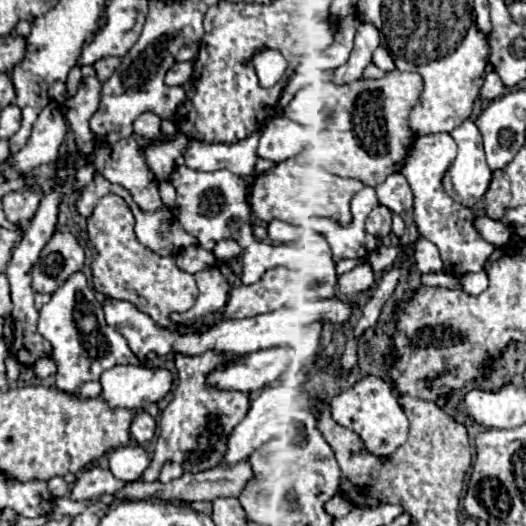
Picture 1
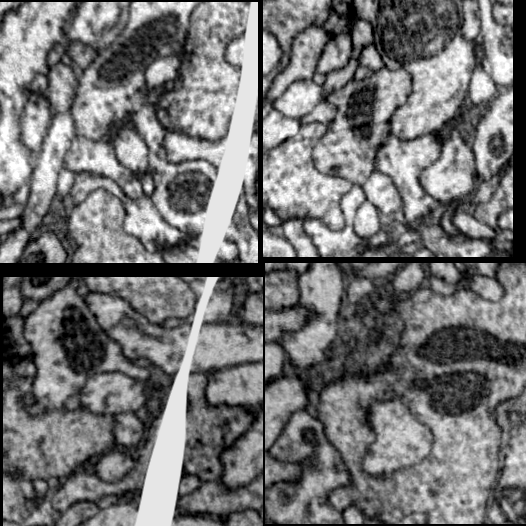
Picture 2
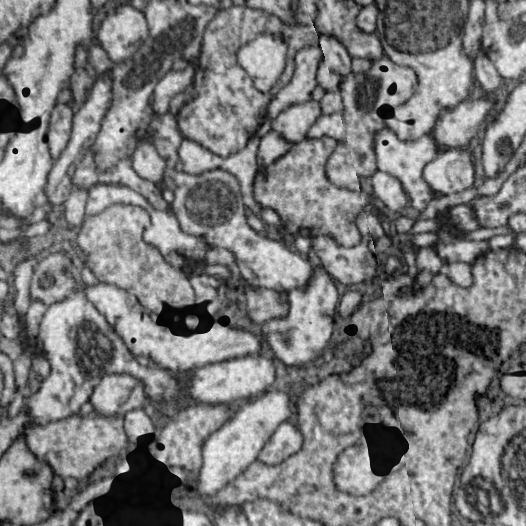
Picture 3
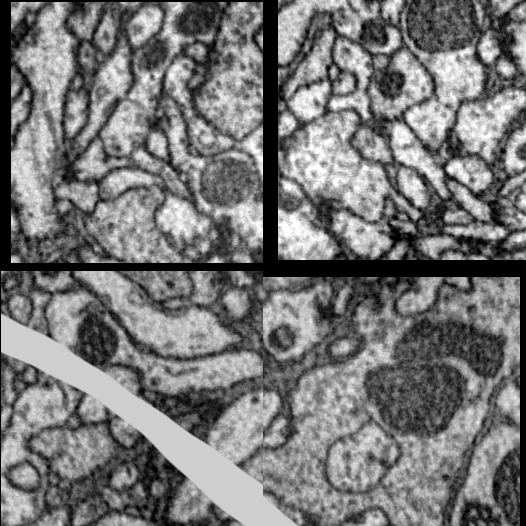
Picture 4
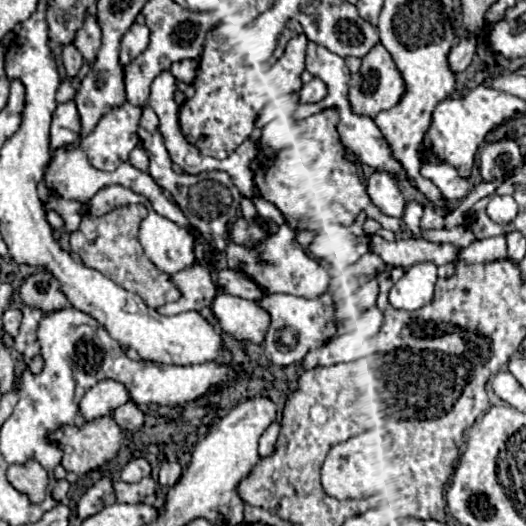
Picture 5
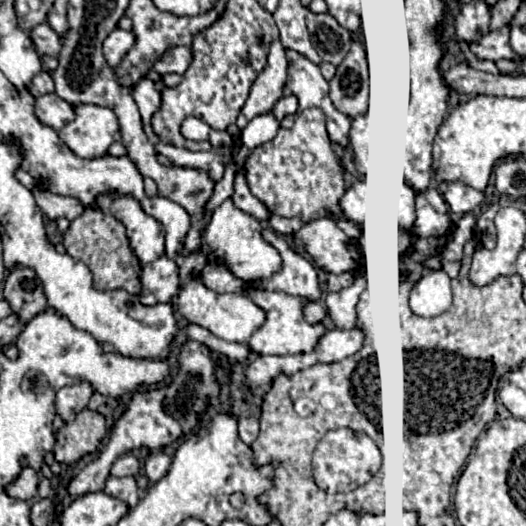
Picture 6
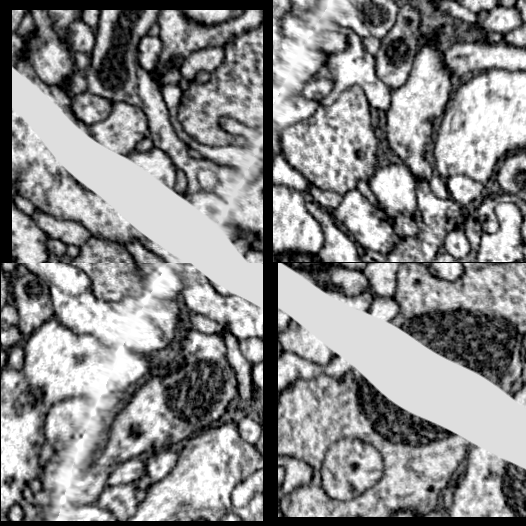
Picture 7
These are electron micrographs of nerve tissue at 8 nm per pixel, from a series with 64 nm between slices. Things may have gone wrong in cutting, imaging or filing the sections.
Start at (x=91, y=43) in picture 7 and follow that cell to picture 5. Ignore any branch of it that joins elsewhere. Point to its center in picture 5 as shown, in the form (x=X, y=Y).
(x=73, y=60)

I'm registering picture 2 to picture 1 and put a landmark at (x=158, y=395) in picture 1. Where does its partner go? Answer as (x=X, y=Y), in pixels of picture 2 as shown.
(x=151, y=400)

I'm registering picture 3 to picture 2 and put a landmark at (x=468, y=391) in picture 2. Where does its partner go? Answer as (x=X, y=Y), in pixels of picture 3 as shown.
(x=437, y=377)

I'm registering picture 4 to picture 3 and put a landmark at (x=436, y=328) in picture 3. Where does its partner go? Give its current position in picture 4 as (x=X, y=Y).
(x=441, y=339)

